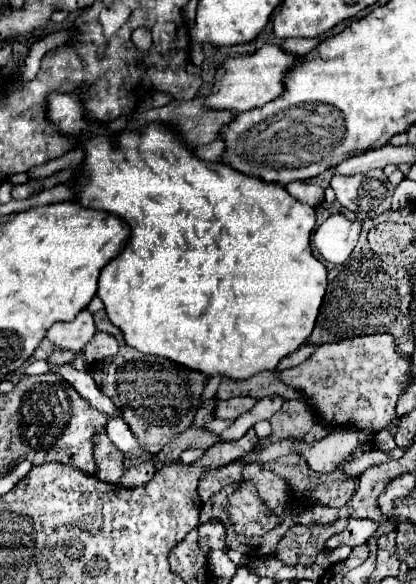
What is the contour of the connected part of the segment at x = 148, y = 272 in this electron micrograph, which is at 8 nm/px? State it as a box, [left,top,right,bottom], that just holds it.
[48,90,326,380]

